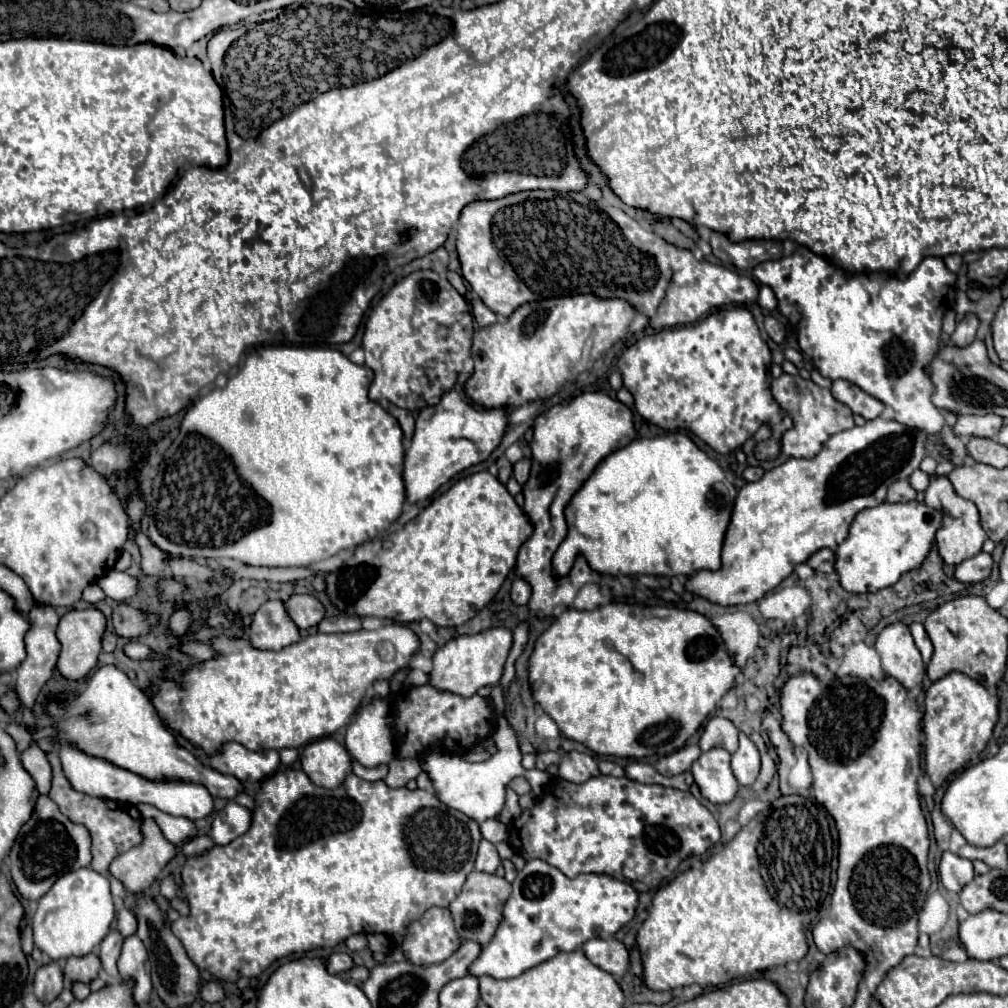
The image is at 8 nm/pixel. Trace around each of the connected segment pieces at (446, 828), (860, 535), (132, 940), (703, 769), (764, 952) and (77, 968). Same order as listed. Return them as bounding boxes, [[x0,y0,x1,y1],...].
[[171,770,481,982],[835,500,941,594],[119,934,151,1004],[691,750,737,804],[637,796,833,992],[63,954,101,984]]

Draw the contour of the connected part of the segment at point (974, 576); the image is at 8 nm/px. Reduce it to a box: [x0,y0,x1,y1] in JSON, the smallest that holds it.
[953,552,993,584]

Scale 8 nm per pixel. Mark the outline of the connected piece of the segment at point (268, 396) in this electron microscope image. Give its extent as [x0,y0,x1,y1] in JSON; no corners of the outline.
[149,346,405,568]

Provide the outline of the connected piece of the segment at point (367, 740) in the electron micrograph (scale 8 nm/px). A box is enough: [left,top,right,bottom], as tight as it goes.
[345,700,395,768]

